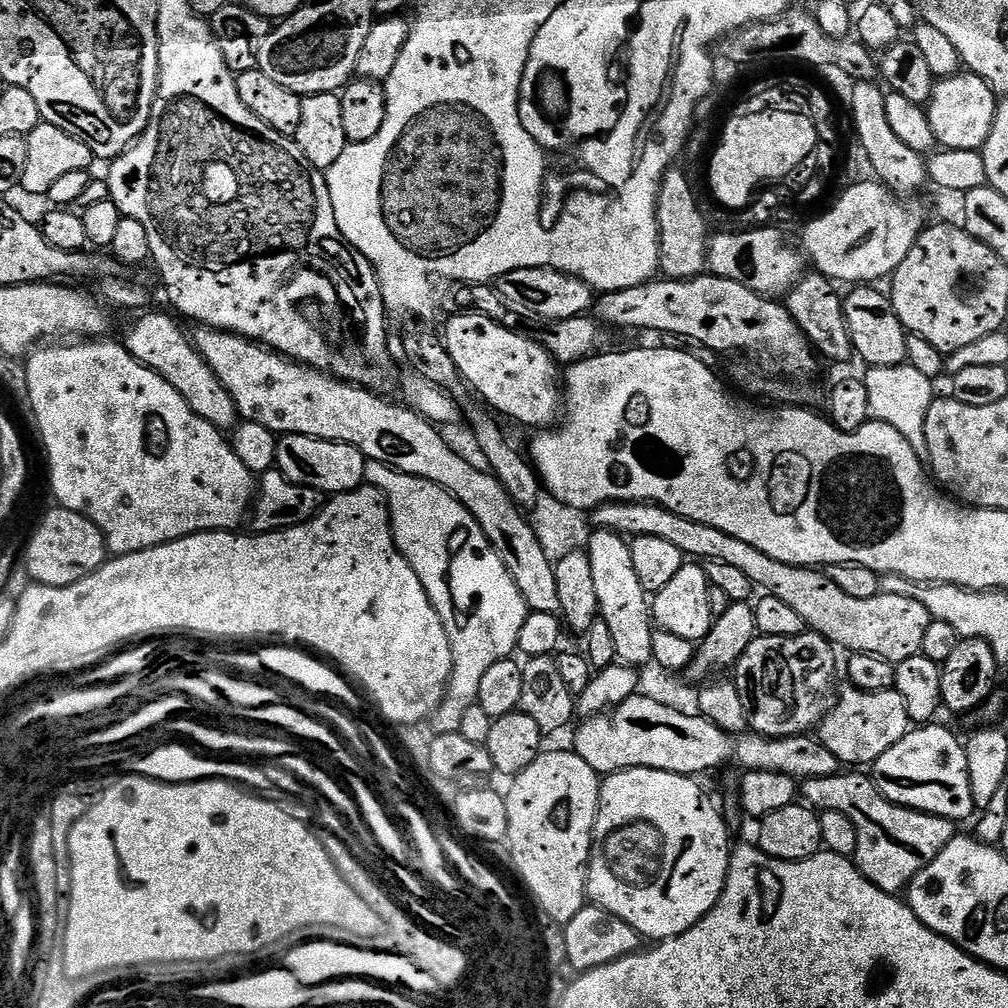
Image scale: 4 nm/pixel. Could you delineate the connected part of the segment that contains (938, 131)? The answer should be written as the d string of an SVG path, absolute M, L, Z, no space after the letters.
M962 70L957 76L946 76L935 81L932 96L926 105L930 130L941 149L980 150L994 126L998 103L997 93L972 72Z

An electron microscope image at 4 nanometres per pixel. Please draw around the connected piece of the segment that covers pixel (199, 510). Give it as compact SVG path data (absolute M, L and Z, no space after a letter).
M96 338L91 342L76 342L71 346L40 346L27 357L28 404L36 415L36 424L40 427L41 438L44 439L44 452L48 455L48 476L52 479L52 492L56 495L55 503L94 522L94 526L98 526L98 530L104 536L105 549L113 557L150 550L154 546L162 546L166 542L174 542L196 532L226 532L239 529L239 524L243 520L245 523L253 507L254 497L258 492L257 477L244 465L242 458L238 458L225 433L210 426L210 422L198 418L198 414L190 410L186 398L182 398L182 394L178 394L178 390L174 390L174 386L170 386L166 378L134 359L123 343L111 344L110 341L108 338Z

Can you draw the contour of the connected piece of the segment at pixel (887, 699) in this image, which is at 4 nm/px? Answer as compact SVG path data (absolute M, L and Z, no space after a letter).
M848 686L839 693L834 707L830 709L818 729L818 739L830 750L844 766L871 766L876 763L894 742L902 742L902 738L910 730L910 721L906 714L906 702L902 702L902 694L895 690L886 692L863 692Z

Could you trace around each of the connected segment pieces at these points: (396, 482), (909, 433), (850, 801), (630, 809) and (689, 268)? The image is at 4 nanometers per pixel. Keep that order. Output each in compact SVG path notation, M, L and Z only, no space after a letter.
M371 462L365 463L364 475L367 483L382 492L388 500L394 542L406 562L410 562L414 574L418 574L434 610L438 610L438 618L442 618L442 626L446 626L446 638L450 638L452 651L452 677L434 723L437 733L458 732L466 710L476 704L478 689L486 670L490 670L494 662L507 660L517 651L518 630L522 630L522 622L526 622L529 606L522 598L518 586L514 586L510 570L502 566L502 558L498 558L478 522L445 488L439 488L429 480L405 478L392 468Z
M907 362L898 366L869 367L867 371L868 373L863 373L862 379L870 398L871 419L894 426L894 430L898 430L898 434L902 434L902 438L910 442L914 454L918 454L922 462L927 462L930 446L926 446L926 414L934 399L933 380L926 378L926 374L919 370L914 370L914 366Z
M841 770L834 776L810 778L799 785L798 792L803 803L813 810L829 812L838 810L854 822L858 830L858 850L854 863L860 873L874 886L884 892L900 894L920 871L958 835L955 823L928 812L916 812L913 808L903 808L886 799L876 789L871 775L864 776L860 770Z
M627 768L621 772L605 775L600 785L600 805L596 815L596 825L592 831L592 856L588 860L587 899L595 907L622 918L622 922L629 924L640 937L648 939L649 936L652 942L681 936L683 932L693 928L715 906L720 895L724 893L724 883L728 877L728 862L730 859L730 843L728 844L730 829L722 815L721 809L717 805L716 808L712 805L711 798L696 783L697 781L693 777L674 774L666 770Z
M676 166L668 169L658 194L656 217L660 231L660 272L670 280L693 280L696 276L705 275L708 267L710 231L687 174L678 169Z

